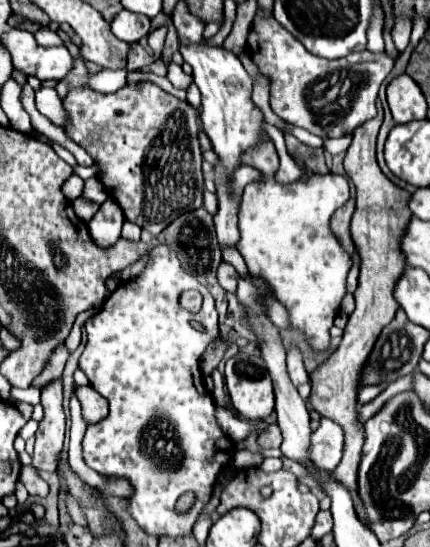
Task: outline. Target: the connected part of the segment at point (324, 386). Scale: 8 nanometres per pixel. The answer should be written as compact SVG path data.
M378 106L378 116L354 130L352 144L346 150L344 168L356 186L356 210L350 222L350 234L360 254L360 278L358 278L358 288L354 292L356 310L350 314L340 346L328 356L326 362L322 362L310 374L312 392L308 398L308 402L318 414L330 418L344 430L344 456L336 466L336 470L332 472L332 478L350 490L354 500L354 510L360 522L366 526L368 526L368 516L358 496L358 466L360 466L360 454L364 444L364 428L358 422L358 388L360 388L362 368L374 348L376 338L380 336L382 328L388 322L392 322L400 306L392 296L392 288L396 286L394 282L400 278L400 272L404 272L406 268L406 260L400 252L400 238L412 216L408 208L410 192L392 184L382 174L376 162L376 136L378 136L380 124L382 124L382 116Z

